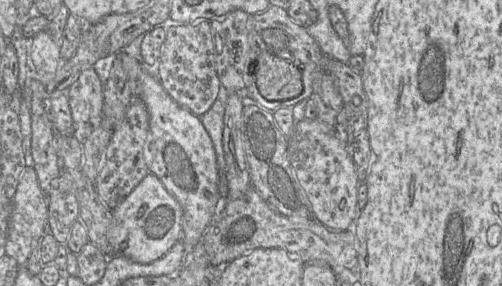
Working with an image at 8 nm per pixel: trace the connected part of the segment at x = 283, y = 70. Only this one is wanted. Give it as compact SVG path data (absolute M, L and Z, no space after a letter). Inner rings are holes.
M261 52L257 58L255 82L259 93L267 100L289 100L304 88L298 68L268 52Z

